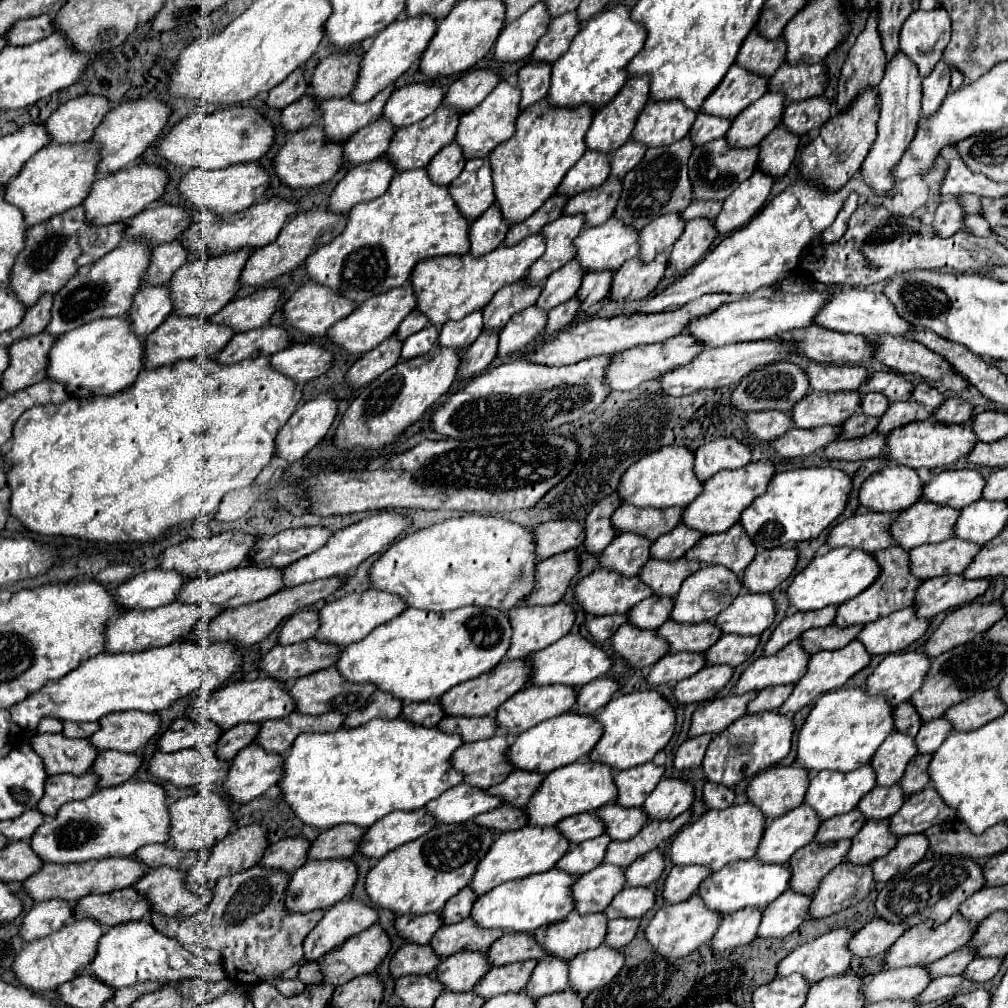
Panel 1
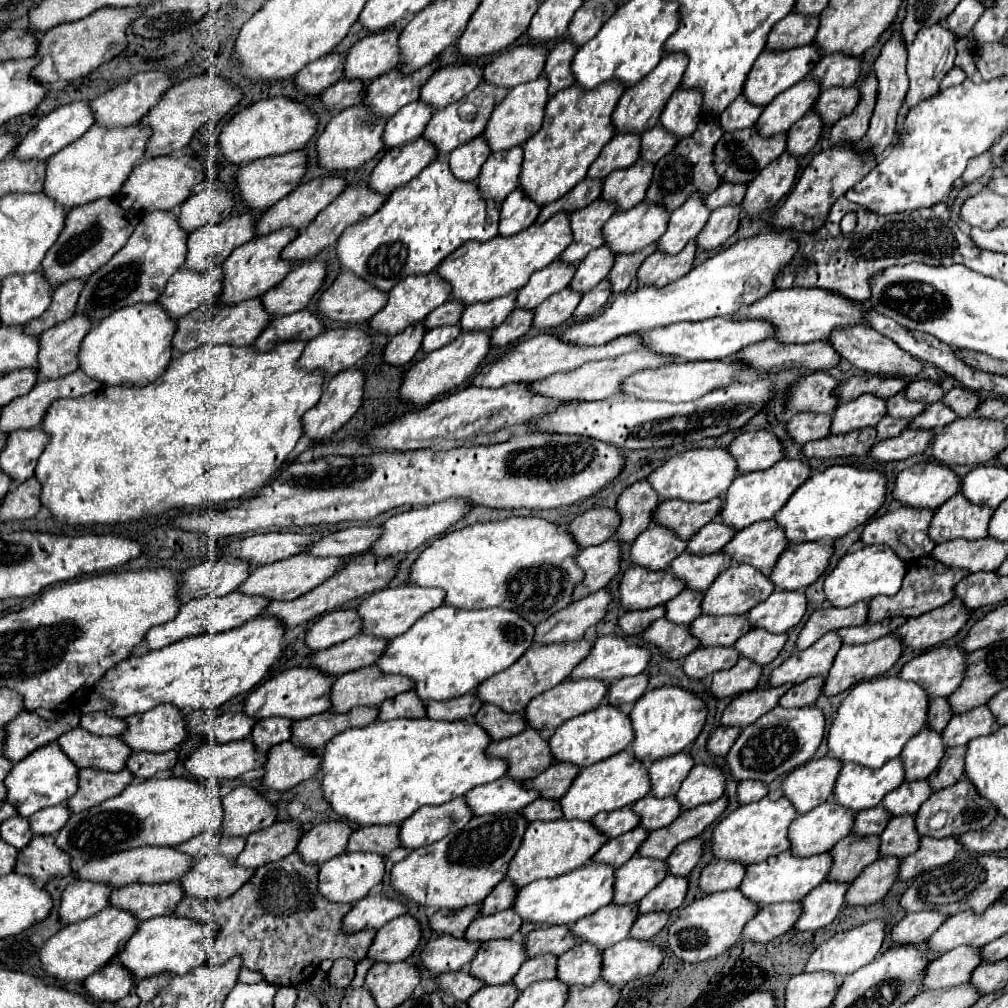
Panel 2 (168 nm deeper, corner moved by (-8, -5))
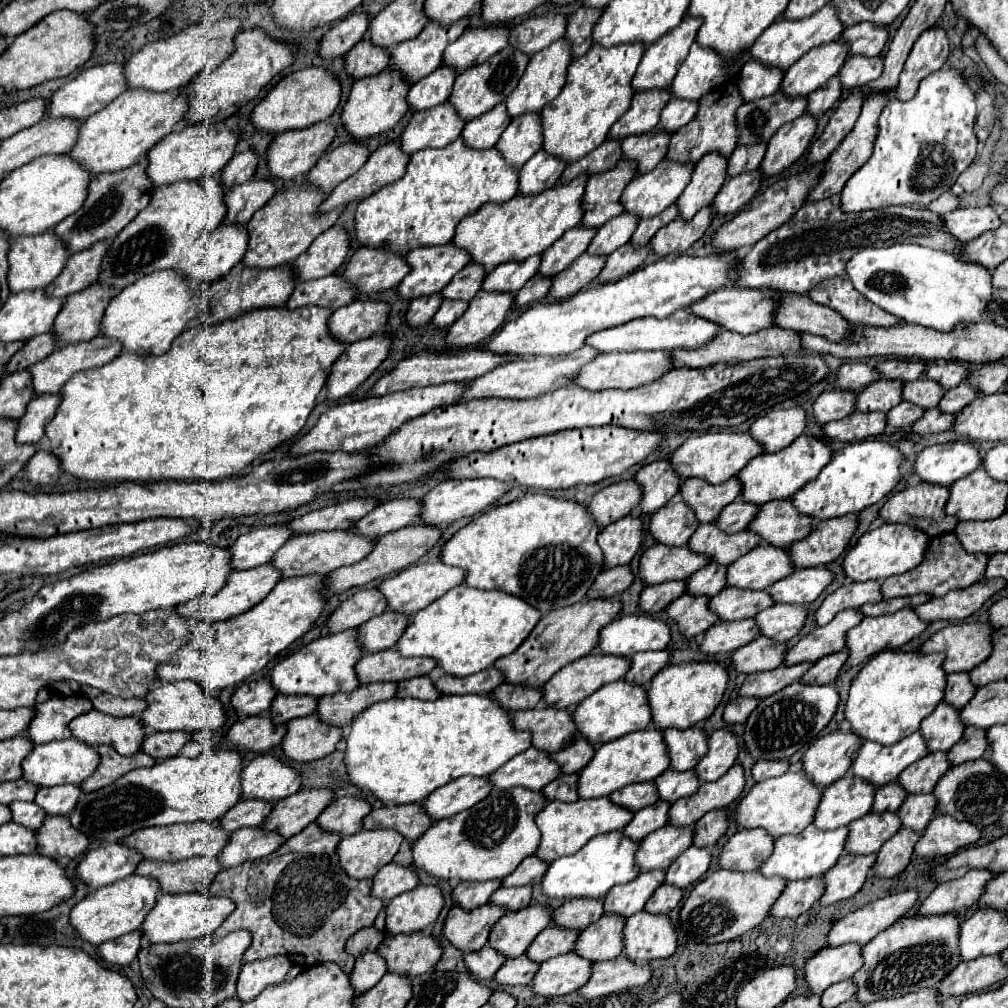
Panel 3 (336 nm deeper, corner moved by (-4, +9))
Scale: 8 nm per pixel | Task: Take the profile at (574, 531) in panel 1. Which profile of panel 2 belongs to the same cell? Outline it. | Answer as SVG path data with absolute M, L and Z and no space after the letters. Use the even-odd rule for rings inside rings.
M596 507L580 517L576 517L568 531L580 543L580 547L590 547L590 545L600 545L614 537L616 527L620 525L620 515L616 509L606 509L606 507Z

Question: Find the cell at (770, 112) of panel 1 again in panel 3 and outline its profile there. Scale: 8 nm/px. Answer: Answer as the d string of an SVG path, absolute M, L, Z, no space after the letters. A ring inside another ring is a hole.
M830 41L820 49L808 51L784 73L780 91L786 97L806 97L814 89L822 87L830 77L834 77L846 57L848 49L840 41Z

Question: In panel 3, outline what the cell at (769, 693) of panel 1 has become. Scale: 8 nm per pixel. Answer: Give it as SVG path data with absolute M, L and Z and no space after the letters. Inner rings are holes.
M838 651L838 653L834 653L834 655L826 655L826 657L818 659L818 661L804 673L804 677L800 677L800 683L804 683L804 685L830 685L830 683L836 679L840 667L844 665L846 653L848 653L848 651Z

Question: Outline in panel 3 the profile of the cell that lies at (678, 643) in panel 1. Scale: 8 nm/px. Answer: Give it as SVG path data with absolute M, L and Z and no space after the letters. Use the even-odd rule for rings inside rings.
M722 589L716 597L710 599L708 607L714 615L718 615L718 621L744 621L744 619L752 619L758 611L770 607L774 601L770 599L770 595L766 591L746 591L746 589Z

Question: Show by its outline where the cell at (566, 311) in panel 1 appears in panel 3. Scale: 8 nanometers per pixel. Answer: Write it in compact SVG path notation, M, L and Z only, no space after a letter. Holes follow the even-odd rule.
M626 243L624 247L616 249L614 253L610 253L606 257L606 265L604 265L602 273L598 275L598 281L600 283L610 283L610 281L616 281L616 279L628 275L630 271L634 271L646 259L648 253L650 253L650 245L634 251L632 245Z

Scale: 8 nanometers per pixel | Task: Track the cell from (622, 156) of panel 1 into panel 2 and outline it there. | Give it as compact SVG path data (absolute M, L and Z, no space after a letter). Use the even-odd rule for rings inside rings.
M656 125L642 135L642 153L640 155L644 161L656 163L658 159L662 159L664 155L668 155L674 149L676 141L678 141L676 135L668 135L668 131L664 131L664 127Z

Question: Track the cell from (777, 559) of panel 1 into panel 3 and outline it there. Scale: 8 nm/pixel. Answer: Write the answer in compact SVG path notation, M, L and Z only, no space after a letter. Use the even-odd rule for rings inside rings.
M856 515L838 517L832 521L816 521L808 537L792 543L788 557L796 569L820 567L832 563L848 545L856 531Z

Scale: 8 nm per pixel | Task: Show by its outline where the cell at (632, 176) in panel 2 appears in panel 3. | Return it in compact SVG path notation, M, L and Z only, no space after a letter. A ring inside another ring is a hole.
M652 129L642 135L626 137L622 145L622 159L636 161L636 175L652 171L662 159L668 149L670 133L662 129Z

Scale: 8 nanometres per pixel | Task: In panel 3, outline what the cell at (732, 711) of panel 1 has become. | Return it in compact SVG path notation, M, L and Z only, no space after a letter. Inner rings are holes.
M798 663L798 665L792 665L792 667L780 665L772 671L748 675L746 683L740 687L738 695L740 697L754 697L754 699L770 697L770 695L778 693L780 689L788 687L790 683L794 683L796 679L800 679L810 667L812 667L812 663Z

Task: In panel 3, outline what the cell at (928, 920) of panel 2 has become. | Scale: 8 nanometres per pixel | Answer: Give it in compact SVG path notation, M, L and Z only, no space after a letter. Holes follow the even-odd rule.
M976 871L966 873L960 881L948 881L944 885L938 885L918 907L920 917L930 917L930 915L946 915L946 913L956 913L962 911L964 905L972 905L976 897L984 889L984 881L992 879L994 875L986 871Z

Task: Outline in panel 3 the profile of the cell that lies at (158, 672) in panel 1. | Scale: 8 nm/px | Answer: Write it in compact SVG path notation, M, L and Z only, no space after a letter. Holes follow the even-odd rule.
M308 575L280 581L264 601L254 605L250 611L216 623L196 623L184 647L172 655L168 663L158 665L156 679L162 683L190 679L196 681L206 693L230 685L238 685L250 675L266 667L266 663L286 649L292 641L302 637L318 619L326 603L322 595L322 577Z

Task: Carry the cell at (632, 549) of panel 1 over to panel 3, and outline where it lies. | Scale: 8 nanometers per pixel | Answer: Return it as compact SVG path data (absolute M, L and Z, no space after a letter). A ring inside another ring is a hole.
M670 501L652 515L648 531L652 533L656 543L662 543L666 547L670 545L682 547L688 543L696 527L698 527L698 521L688 505L684 505L684 501L678 501L678 503Z

